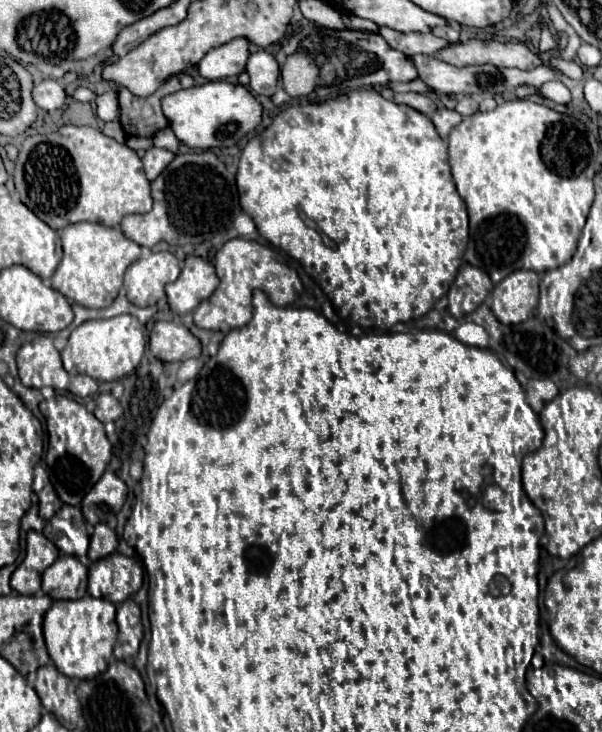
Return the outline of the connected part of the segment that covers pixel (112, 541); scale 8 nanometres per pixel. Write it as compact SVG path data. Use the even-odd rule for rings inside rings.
M100 523L96 525L92 537L90 537L90 549L88 549L88 559L90 561L98 561L100 557L106 557L106 555L112 555L114 551L118 549L118 539L116 539L116 533Z

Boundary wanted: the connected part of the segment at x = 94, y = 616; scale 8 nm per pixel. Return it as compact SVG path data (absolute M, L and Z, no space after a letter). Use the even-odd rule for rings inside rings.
M92 595L76 601L54 601L44 617L44 639L56 669L66 677L80 681L90 681L92 677L104 673L104 669L108 669L108 665L114 661L112 649L118 635L114 617L116 607L110 601L94 599Z

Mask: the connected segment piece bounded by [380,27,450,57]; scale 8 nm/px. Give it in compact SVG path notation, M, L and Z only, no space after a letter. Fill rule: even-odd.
M380 27L380 35L388 41L388 45L392 45L392 49L400 49L406 57L414 57L418 53L436 55L440 49L450 45L432 33L398 33L394 29Z

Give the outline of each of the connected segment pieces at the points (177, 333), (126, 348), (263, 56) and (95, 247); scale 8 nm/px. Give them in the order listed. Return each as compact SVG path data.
M158 321L150 335L150 351L160 361L186 361L200 357L200 341L174 321Z
M118 315L112 319L84 321L80 327L76 327L62 351L62 361L70 375L84 373L96 381L116 381L138 367L144 349L146 341L138 319L132 315Z
M266 51L252 53L252 55L248 57L246 71L248 71L248 75L250 75L250 87L252 87L258 95L272 97L272 95L276 93L280 69L278 69L276 59L274 59L270 53L266 53Z
M74 223L58 229L56 233L60 237L64 255L56 273L52 275L52 287L66 299L72 299L88 309L104 309L112 305L122 287L124 271L142 253L140 245L124 237L120 229L98 223Z

